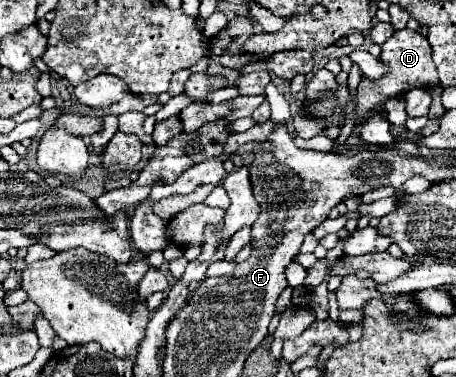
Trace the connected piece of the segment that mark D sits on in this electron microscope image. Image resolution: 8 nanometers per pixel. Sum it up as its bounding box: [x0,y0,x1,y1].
[354,30,438,122]

